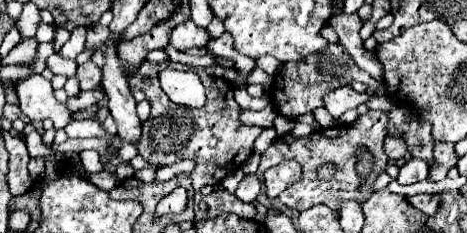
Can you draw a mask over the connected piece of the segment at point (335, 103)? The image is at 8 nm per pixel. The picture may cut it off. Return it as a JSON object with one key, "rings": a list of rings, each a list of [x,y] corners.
{"rings":[[[345,85],[345,87],[339,87],[339,89],[331,91],[329,95],[325,95],[323,103],[325,103],[325,109],[327,109],[335,119],[339,119],[347,109],[355,109],[357,105],[367,103],[367,99],[369,99],[367,93],[357,93],[357,91],[353,91],[349,85]]]}

